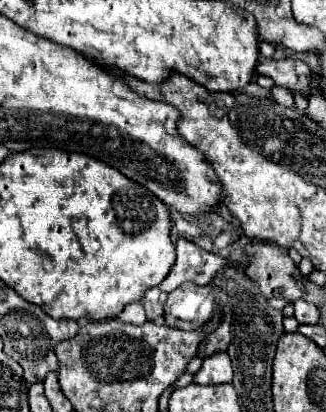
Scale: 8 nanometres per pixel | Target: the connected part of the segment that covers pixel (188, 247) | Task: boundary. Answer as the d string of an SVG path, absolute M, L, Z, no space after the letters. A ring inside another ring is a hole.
M177 239L175 245L177 245L177 261L171 267L169 275L163 279L163 283L159 285L159 289L165 293L171 293L185 281L207 285L213 281L217 271L225 267L225 259L221 255L207 253L187 239ZM205 255L209 255L209 259Z

